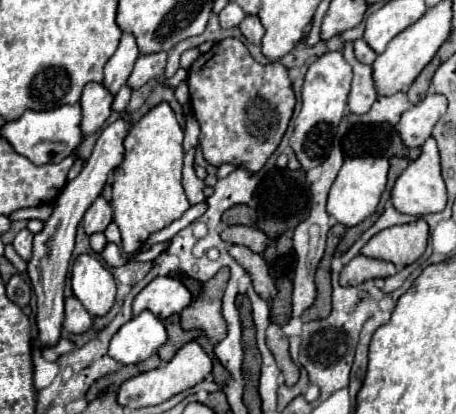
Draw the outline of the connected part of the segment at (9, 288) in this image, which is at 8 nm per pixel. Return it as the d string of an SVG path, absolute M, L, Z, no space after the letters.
M12 275L10 281L6 283L6 295L20 307L28 305L30 301L30 295L32 295L32 289L30 285L20 277L20 275Z

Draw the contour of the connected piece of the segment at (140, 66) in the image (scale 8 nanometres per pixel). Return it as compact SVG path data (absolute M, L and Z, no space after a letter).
M154 53L154 55L142 55L136 59L136 65L126 81L126 85L136 91L140 89L148 79L152 77L164 77L164 65L166 65L166 53Z

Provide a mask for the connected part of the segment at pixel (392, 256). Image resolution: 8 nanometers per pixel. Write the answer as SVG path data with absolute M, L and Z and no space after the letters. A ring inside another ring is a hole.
M418 219L414 223L388 227L376 233L362 247L360 253L366 257L390 261L398 269L404 269L426 251L426 243L428 243L428 223L424 219Z

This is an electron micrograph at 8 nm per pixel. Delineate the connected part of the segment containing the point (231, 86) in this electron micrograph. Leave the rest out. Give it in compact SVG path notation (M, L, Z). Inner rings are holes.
M230 37L214 43L208 55L200 55L196 59L196 63L188 69L188 87L192 115L200 123L200 147L204 159L214 167L230 163L256 175L280 145L280 139L286 133L288 121L296 105L296 95L288 77L288 69L278 61L266 65L256 63L244 43L236 37Z

